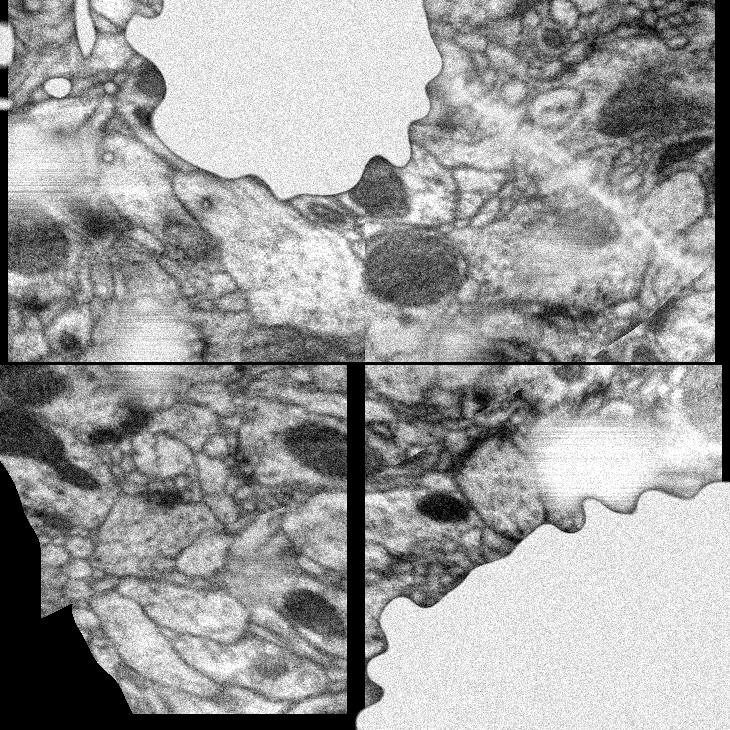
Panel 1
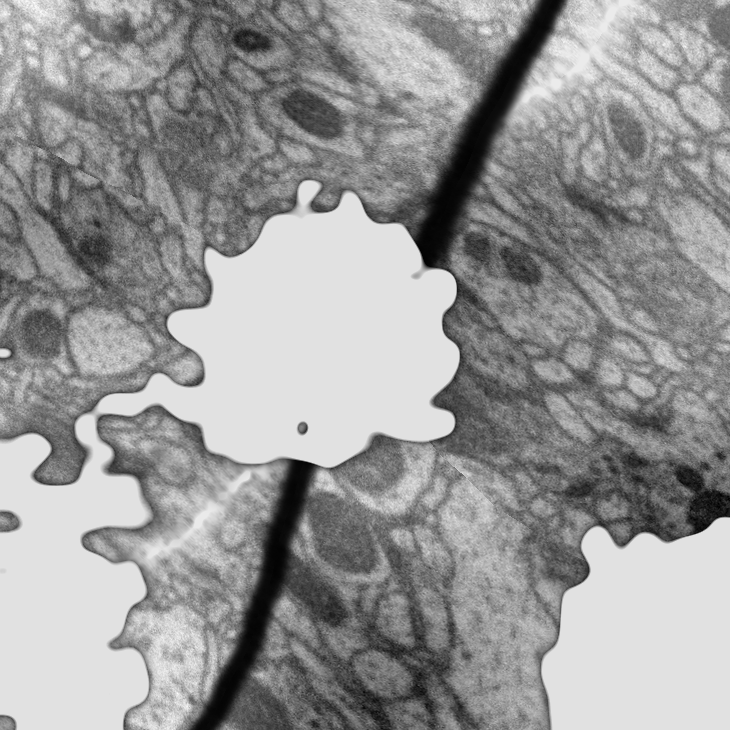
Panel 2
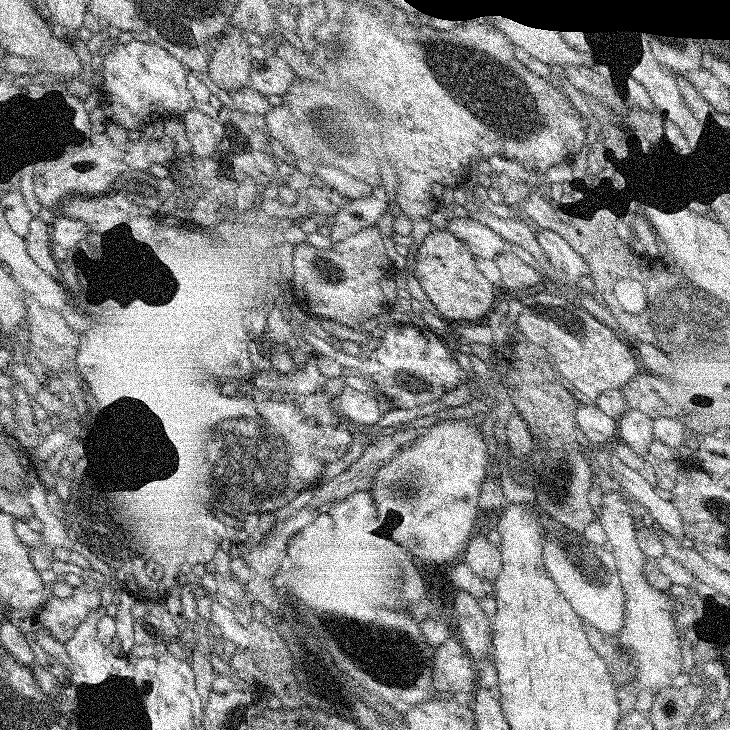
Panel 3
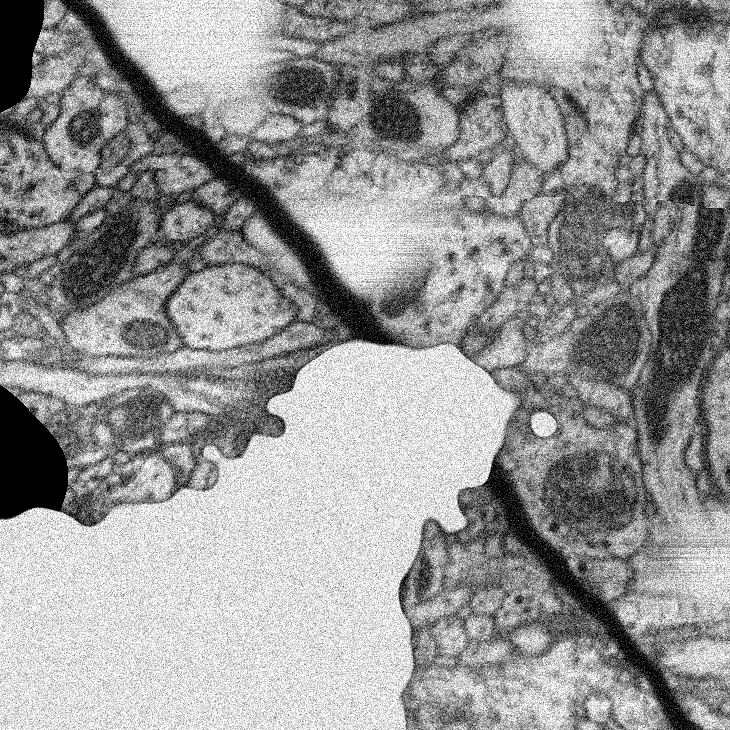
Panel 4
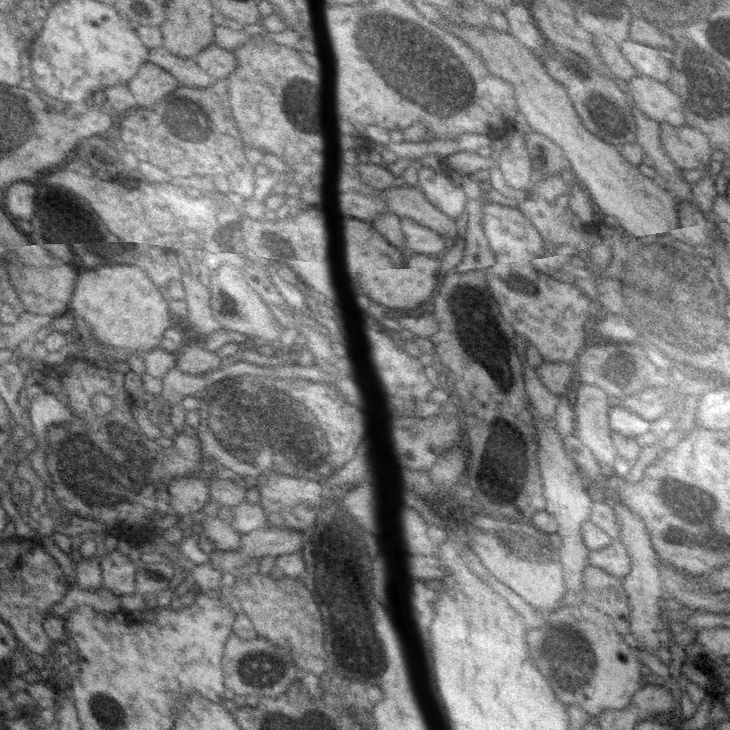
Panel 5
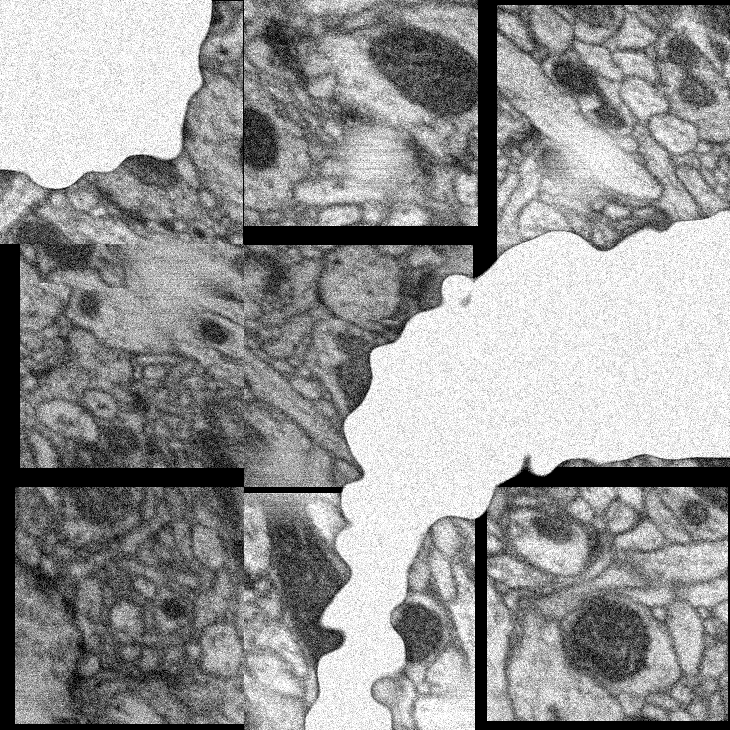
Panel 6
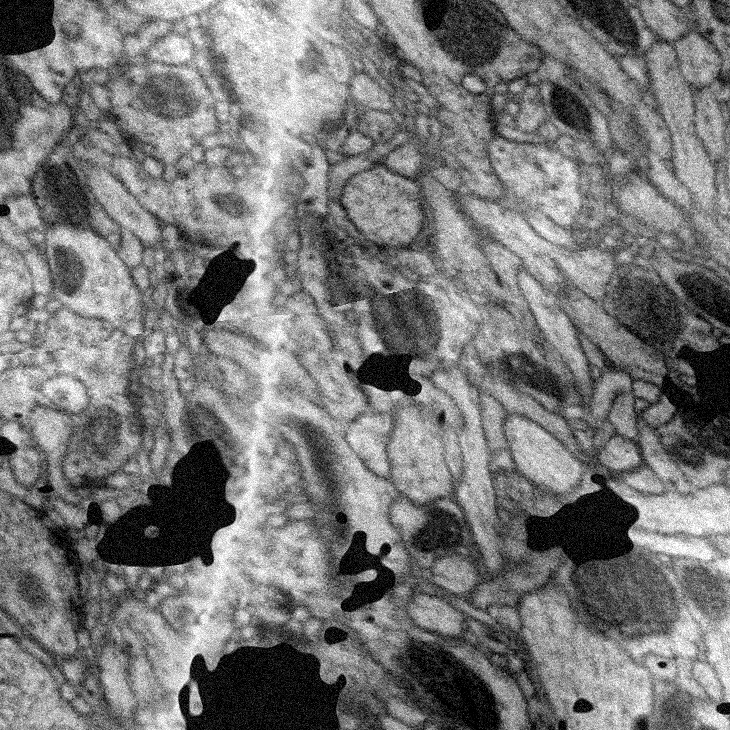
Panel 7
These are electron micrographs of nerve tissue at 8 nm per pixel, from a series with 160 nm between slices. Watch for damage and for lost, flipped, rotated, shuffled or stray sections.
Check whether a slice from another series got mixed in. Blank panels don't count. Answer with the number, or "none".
4

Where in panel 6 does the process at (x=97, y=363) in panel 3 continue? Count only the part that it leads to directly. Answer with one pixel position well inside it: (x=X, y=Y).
(x=105, y=304)

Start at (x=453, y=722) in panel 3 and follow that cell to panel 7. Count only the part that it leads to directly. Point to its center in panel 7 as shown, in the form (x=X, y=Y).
(x=435, y=616)

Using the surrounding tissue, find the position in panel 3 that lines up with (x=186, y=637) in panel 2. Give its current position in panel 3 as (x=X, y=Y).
(x=175, y=688)

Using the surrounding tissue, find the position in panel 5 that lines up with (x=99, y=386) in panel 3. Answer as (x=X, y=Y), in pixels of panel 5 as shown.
(x=84, y=339)

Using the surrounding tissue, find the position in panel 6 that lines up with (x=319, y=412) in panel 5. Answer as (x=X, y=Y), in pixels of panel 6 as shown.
(x=256, y=420)

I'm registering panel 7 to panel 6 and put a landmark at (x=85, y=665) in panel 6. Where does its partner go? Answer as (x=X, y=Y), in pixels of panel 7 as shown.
(x=76, y=595)

